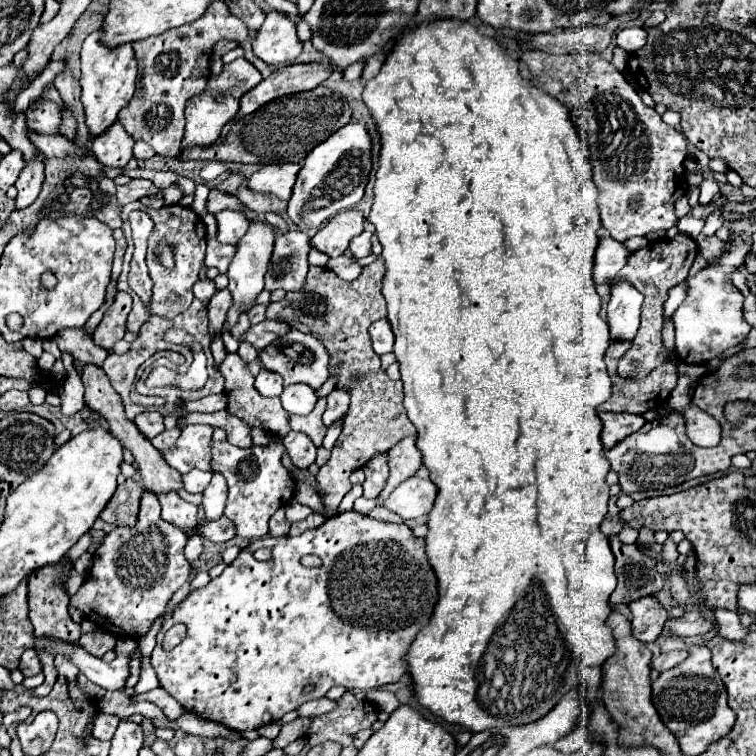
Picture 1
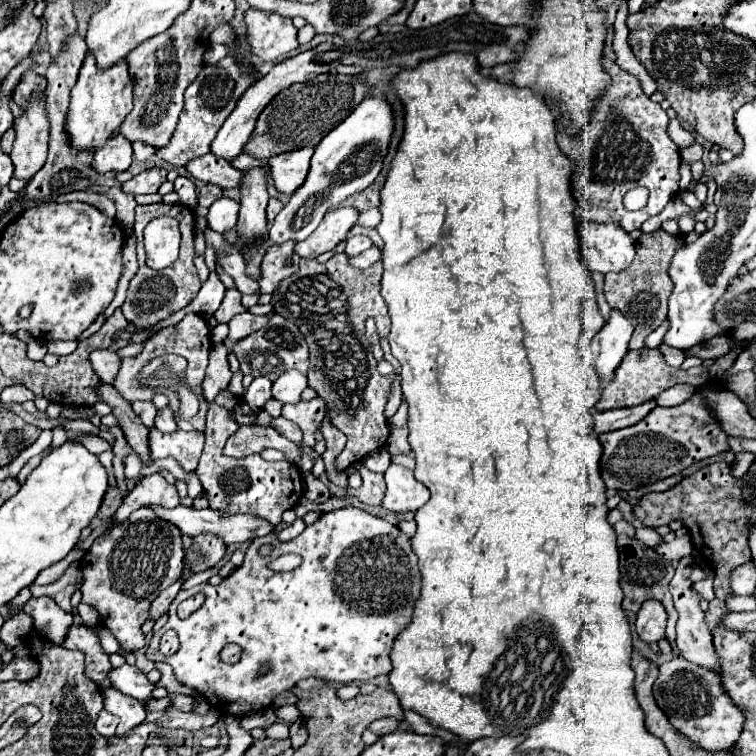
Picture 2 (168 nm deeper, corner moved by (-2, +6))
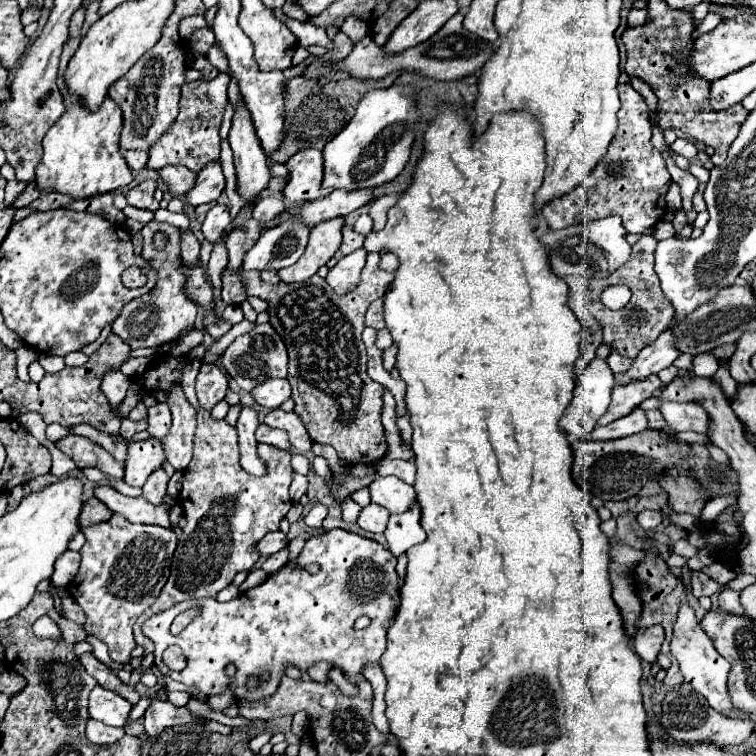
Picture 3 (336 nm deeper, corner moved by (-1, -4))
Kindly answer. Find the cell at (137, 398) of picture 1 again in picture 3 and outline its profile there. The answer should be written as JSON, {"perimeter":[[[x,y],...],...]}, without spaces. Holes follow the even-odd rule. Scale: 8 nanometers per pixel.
{"perimeter":[[[189,359],[187,367],[181,373],[181,387],[185,399],[197,411],[197,427],[193,439],[193,459],[183,471],[183,487],[177,503],[183,509],[183,517],[187,525],[183,527],[183,535],[179,537],[171,573],[159,599],[139,615],[139,621],[133,627],[135,643],[145,649],[143,657],[153,653],[153,643],[141,635],[141,623],[159,611],[165,611],[187,599],[215,597],[221,589],[229,587],[233,577],[239,571],[249,571],[259,561],[259,551],[255,545],[269,533],[279,529],[279,521],[287,515],[289,501],[289,485],[293,477],[291,469],[291,451],[281,451],[271,445],[259,445],[259,455],[263,455],[267,463],[267,475],[251,477],[245,471],[239,471],[239,445],[237,445],[237,429],[227,425],[225,421],[211,419],[209,411],[199,407],[195,397],[195,377],[199,373],[201,361]]]}

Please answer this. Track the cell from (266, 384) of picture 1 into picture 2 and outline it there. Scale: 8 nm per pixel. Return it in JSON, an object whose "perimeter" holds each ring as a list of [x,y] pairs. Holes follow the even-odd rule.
{"perimeter":[[[256,377],[244,393],[244,401],[250,405],[252,413],[260,413],[264,401],[268,401],[270,397],[272,397],[272,381],[268,377]]]}

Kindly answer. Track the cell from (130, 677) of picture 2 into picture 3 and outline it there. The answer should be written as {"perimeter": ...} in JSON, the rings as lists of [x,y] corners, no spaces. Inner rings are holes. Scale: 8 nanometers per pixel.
{"perimeter":[[[151,695],[151,705],[149,705],[143,721],[145,721],[147,741],[149,741],[149,745],[153,745],[155,739],[161,735],[161,731],[167,727],[203,723],[207,719],[191,713],[187,707],[175,707],[171,701],[159,701],[159,699],[155,699],[155,695]]]}

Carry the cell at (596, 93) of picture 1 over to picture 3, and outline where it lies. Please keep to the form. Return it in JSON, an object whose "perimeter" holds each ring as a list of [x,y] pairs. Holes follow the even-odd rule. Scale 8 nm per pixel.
{"perimeter":[[[619,85],[619,97],[619,129],[609,145],[603,163],[599,163],[589,179],[575,187],[575,191],[551,201],[547,207],[541,209],[541,215],[545,217],[549,229],[563,229],[607,215],[621,215],[627,233],[643,233],[647,227],[653,227],[663,217],[671,175],[665,167],[663,155],[651,145],[647,103],[631,85]]]}

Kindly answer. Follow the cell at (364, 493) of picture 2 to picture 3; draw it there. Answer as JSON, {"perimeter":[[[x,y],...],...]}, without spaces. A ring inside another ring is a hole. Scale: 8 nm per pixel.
{"perimeter":[[[371,503],[371,505],[361,509],[361,515],[359,515],[357,523],[363,531],[383,533],[385,527],[387,527],[387,519],[389,519],[389,511],[385,507],[379,507],[379,505]]]}

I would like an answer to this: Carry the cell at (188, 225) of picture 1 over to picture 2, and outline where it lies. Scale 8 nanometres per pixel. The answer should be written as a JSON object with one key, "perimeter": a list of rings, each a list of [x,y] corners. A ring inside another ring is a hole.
{"perimeter":[[[156,203],[156,205],[138,205],[136,207],[136,221],[134,221],[134,235],[138,239],[138,263],[140,269],[134,275],[134,279],[130,281],[128,287],[128,295],[126,301],[122,305],[122,313],[128,319],[128,323],[132,325],[154,325],[166,317],[170,317],[174,311],[186,307],[200,291],[200,279],[196,275],[196,267],[194,267],[194,229],[196,229],[196,217],[194,211],[186,205],[166,205],[166,203]],[[156,217],[174,217],[180,221],[180,233],[182,233],[182,243],[180,243],[180,257],[174,265],[170,265],[168,269],[162,271],[154,271],[146,265],[146,253],[144,253],[144,245],[142,245],[142,231],[144,227],[150,223],[150,219]]]}

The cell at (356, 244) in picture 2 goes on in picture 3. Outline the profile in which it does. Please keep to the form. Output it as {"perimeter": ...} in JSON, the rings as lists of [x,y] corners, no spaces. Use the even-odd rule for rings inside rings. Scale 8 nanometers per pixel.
{"perimeter":[[[365,249],[353,251],[351,255],[345,255],[343,259],[339,259],[337,265],[327,273],[325,281],[329,283],[329,287],[337,295],[347,295],[347,293],[351,293],[359,285],[365,257],[367,257]]]}

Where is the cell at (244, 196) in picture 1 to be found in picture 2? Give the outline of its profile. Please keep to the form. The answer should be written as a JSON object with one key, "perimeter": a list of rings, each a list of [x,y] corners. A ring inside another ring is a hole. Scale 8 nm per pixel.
{"perimeter":[[[212,153],[192,159],[186,165],[186,169],[194,179],[220,185],[222,189],[240,189],[240,185],[244,181],[244,171],[234,169],[230,163],[226,163],[224,159],[212,155]]]}

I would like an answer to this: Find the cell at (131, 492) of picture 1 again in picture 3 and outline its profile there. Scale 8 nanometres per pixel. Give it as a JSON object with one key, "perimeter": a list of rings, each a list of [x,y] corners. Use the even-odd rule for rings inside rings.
{"perimeter":[[[91,497],[83,503],[83,509],[79,513],[79,525],[87,527],[87,525],[97,525],[103,523],[107,519],[111,519],[111,511],[107,511],[107,507],[103,503],[99,503],[99,499]]]}

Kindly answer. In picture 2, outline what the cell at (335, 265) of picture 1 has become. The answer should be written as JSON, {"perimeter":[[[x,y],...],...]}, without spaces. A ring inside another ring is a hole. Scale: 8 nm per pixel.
{"perimeter":[[[370,247],[368,251],[356,255],[356,257],[348,257],[348,263],[356,269],[368,269],[372,263],[376,263],[382,257],[382,251],[376,247]]]}

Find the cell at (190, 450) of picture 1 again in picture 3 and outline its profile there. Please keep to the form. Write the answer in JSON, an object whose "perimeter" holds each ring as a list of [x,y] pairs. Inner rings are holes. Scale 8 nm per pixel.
{"perimeter":[[[147,439],[137,443],[133,441],[129,443],[129,449],[127,449],[123,481],[131,487],[143,487],[147,481],[147,475],[155,467],[161,467],[163,461],[165,461],[165,453],[157,439]]]}

